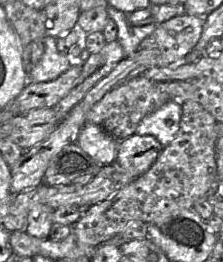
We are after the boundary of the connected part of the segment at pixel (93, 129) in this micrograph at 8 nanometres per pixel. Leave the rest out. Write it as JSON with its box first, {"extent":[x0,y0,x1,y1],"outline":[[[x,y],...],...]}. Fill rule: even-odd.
{"extent":[76,123,119,163],"outline":[[[87,123],[79,132],[76,143],[96,163],[115,163],[119,141],[101,127]]]}

